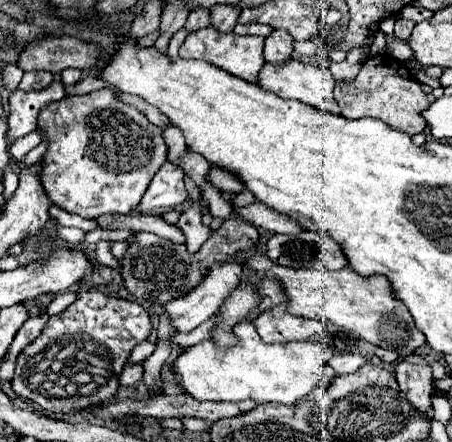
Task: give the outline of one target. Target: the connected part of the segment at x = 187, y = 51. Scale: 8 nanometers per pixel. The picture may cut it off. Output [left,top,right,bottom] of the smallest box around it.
[179,26,265,82]

